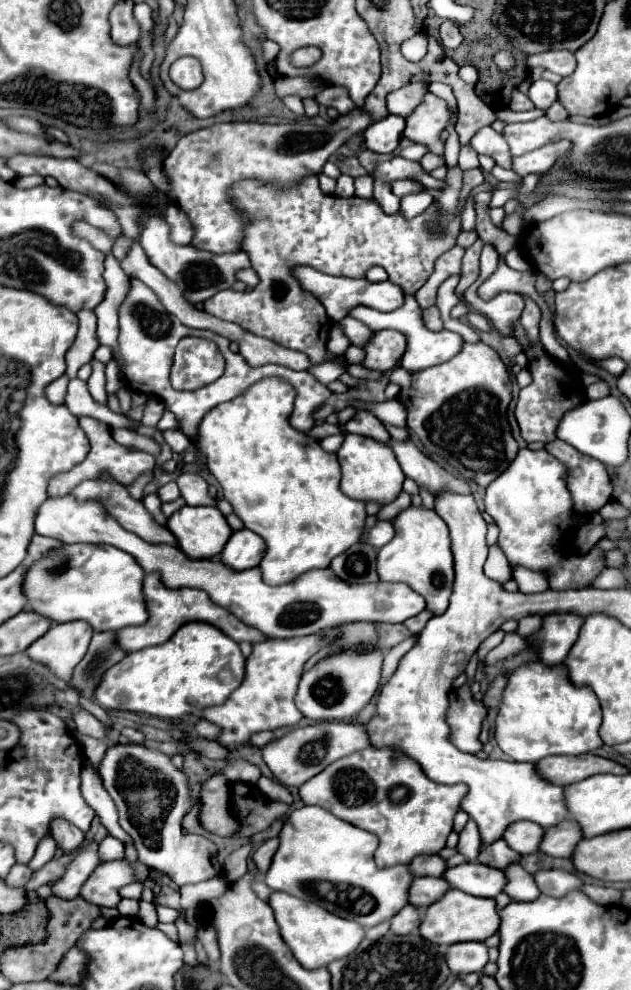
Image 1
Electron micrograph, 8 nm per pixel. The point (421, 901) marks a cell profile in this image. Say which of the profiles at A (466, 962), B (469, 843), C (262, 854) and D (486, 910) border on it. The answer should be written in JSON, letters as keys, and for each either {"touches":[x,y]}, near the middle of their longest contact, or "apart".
{"A":"apart","B":"apart","C":"apart","D":{"touches":[436,900]}}

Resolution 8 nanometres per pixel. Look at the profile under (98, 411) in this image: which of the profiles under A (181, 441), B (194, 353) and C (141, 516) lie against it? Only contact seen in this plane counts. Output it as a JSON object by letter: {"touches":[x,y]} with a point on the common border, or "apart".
{"A":"apart","B":"apart","C":"apart"}

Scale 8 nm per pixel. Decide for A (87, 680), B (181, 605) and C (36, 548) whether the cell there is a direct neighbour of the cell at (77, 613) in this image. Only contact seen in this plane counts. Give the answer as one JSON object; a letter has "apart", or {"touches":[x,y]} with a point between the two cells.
{"A":{"touches":[104,630]},"B":{"touches":[146,607]},"C":{"touches":[46,554]}}

